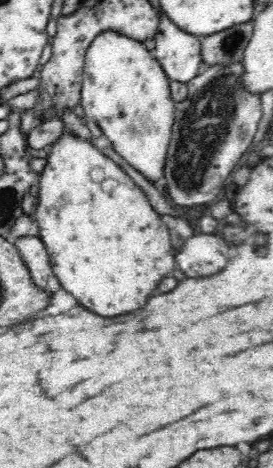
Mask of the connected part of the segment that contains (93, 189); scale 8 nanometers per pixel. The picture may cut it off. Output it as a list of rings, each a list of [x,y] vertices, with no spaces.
[[[62,130],[60,136],[50,144],[51,148],[45,157],[45,168],[40,172],[39,191],[37,196],[37,206],[31,218],[39,226],[38,236],[44,242],[47,252],[49,253],[49,260],[52,264],[53,272],[59,279],[61,286],[71,292],[78,300],[78,304],[83,304],[85,308],[89,308],[91,312],[99,314],[99,316],[121,316],[121,314],[129,314],[137,308],[141,308],[147,300],[147,296],[153,294],[153,290],[157,288],[157,284],[175,268],[175,256],[173,246],[171,246],[170,232],[167,232],[167,226],[163,223],[159,212],[151,204],[151,201],[147,198],[146,194],[143,194],[141,188],[137,188],[133,184],[133,180],[127,176],[127,173],[119,168],[119,165],[113,161],[110,157],[103,153],[103,150],[91,142],[91,136],[89,138],[83,138],[79,135],[72,133],[68,130]]]

